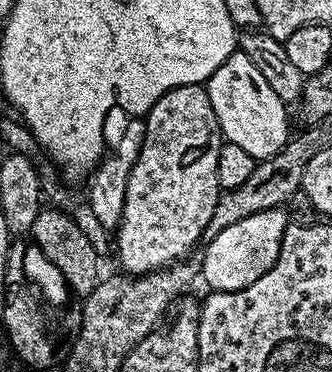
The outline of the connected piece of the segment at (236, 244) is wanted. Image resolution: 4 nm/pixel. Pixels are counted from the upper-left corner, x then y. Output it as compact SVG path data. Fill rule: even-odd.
M274 207L221 229L221 233L206 244L207 252L201 258L201 279L208 283L211 291L240 291L253 285L253 281L277 261L288 222L288 212L283 207Z

